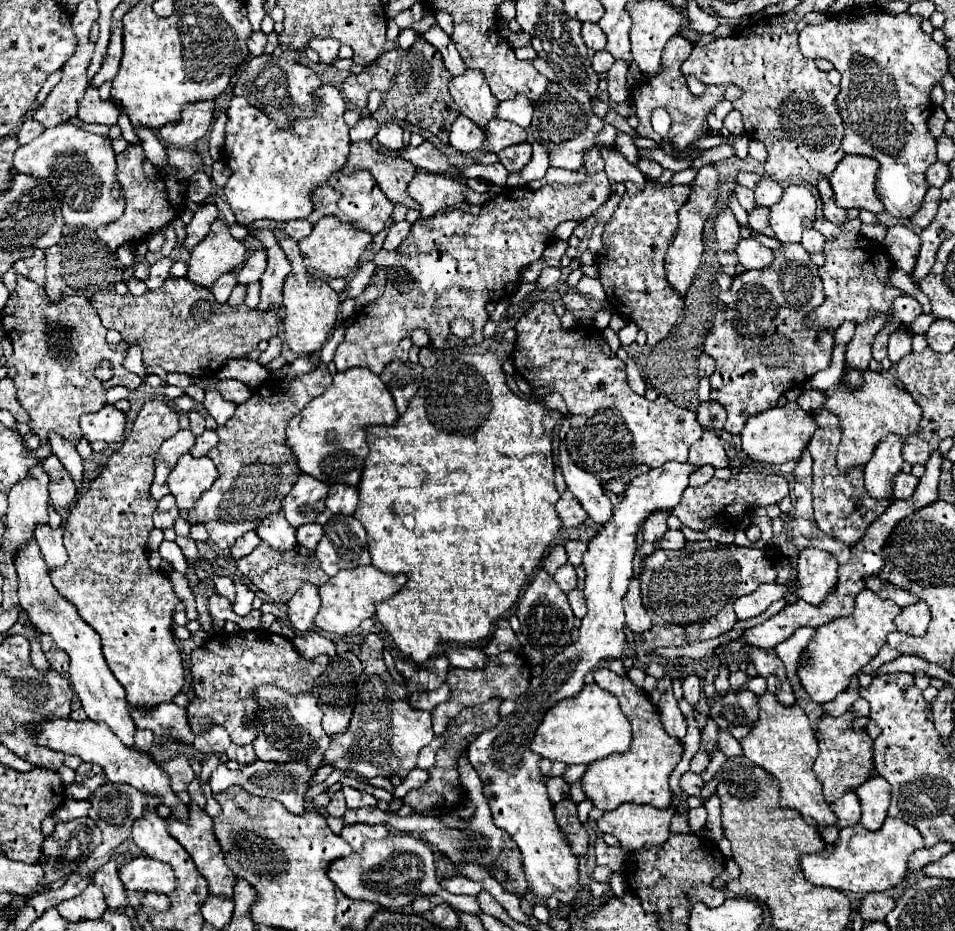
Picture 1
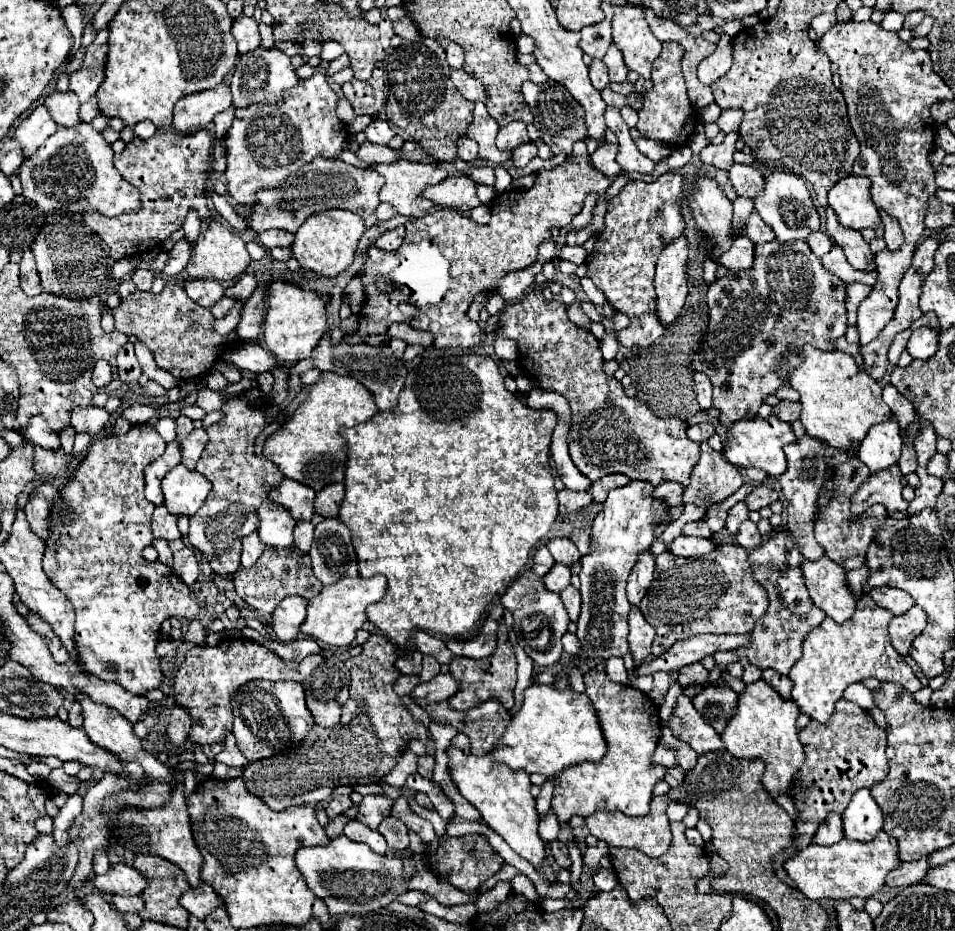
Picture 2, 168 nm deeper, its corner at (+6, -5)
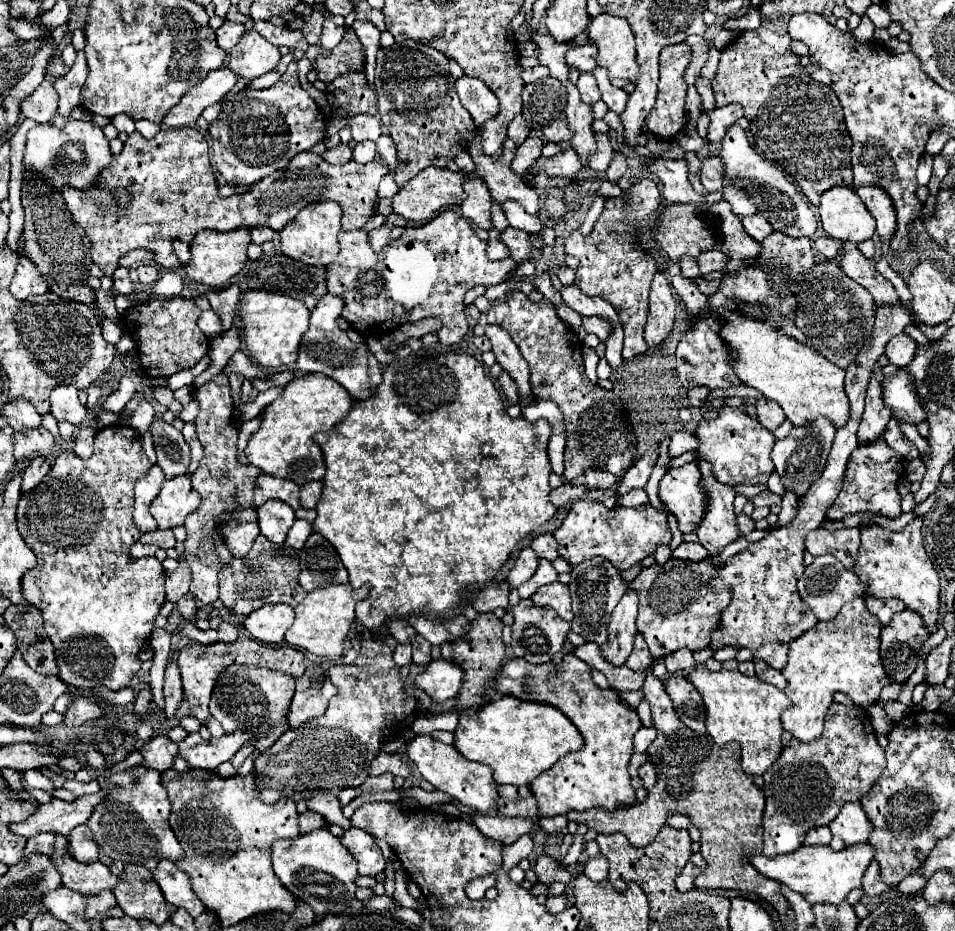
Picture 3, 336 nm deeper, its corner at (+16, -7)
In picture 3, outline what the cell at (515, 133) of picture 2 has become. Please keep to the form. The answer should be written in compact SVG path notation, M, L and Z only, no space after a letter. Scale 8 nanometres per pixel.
M518 114L518 116L508 124L508 138L510 138L516 146L526 140L528 132L530 132L530 128L526 126L526 120L524 120L522 114Z

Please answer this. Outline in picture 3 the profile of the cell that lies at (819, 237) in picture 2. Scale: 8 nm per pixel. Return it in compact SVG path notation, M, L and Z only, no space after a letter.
M816 238L814 240L814 250L824 256L824 258L836 258L840 254L840 242L832 238Z

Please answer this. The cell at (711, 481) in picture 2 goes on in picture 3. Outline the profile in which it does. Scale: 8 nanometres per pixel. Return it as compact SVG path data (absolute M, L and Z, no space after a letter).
M698 460L700 468L700 488L706 496L706 510L702 516L702 522L696 528L696 534L700 538L700 544L710 554L720 554L724 546L740 538L740 532L736 528L736 514L732 510L732 502L736 498L736 492L728 484L720 484L712 474L712 464L708 460Z

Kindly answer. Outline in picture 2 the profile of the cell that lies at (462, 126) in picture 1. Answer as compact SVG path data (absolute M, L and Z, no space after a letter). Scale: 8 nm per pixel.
M466 136L460 138L458 140L458 158L462 158L464 162L472 162L472 160L476 160L476 156L478 156L478 144Z

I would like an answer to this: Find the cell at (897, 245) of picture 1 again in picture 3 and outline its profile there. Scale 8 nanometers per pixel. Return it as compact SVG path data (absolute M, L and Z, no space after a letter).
M860 188L860 192L856 192L856 194L866 204L868 212L874 216L874 220L878 224L878 228L876 228L878 236L882 240L890 240L896 230L896 212L894 212L888 196L882 196L882 192L876 192L876 188Z

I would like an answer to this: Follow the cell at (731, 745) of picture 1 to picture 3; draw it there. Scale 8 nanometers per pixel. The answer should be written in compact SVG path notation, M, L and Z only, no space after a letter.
M648 674L646 676L646 682L642 686L642 692L644 692L644 696L650 702L652 722L654 722L654 726L656 726L656 730L660 734L672 736L678 730L686 730L686 726L678 718L678 712L674 708L672 698L666 694L664 684L654 674Z

